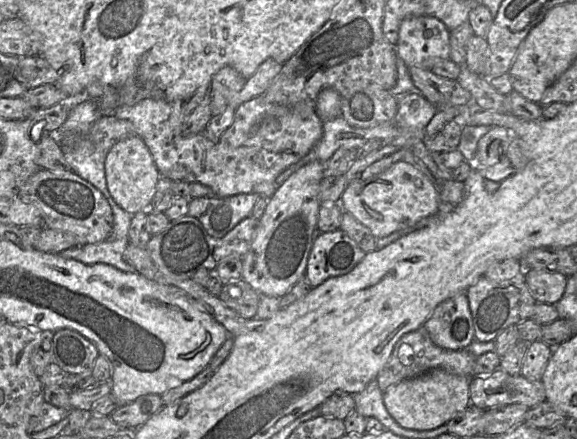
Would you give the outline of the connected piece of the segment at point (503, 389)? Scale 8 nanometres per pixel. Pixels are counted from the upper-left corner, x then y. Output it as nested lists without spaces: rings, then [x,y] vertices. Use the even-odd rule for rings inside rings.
[[[496,369],[489,375],[471,378],[469,399],[470,405],[482,410],[510,404],[531,408],[546,401],[546,394],[540,380],[528,380]]]

